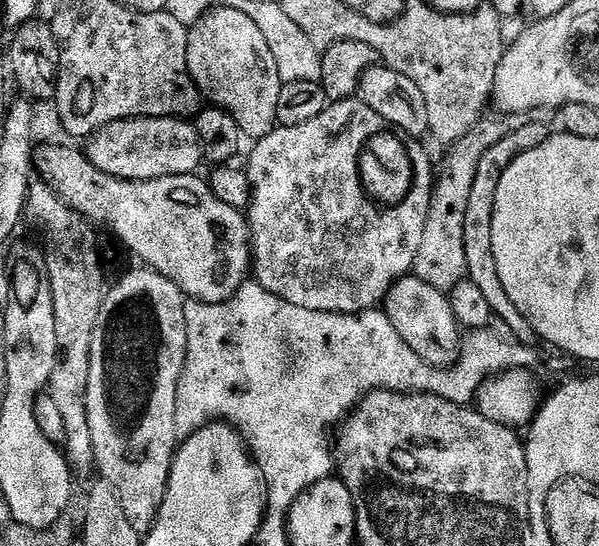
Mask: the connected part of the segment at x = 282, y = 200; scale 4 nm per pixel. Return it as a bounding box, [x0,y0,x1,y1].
[248,98,435,314]

